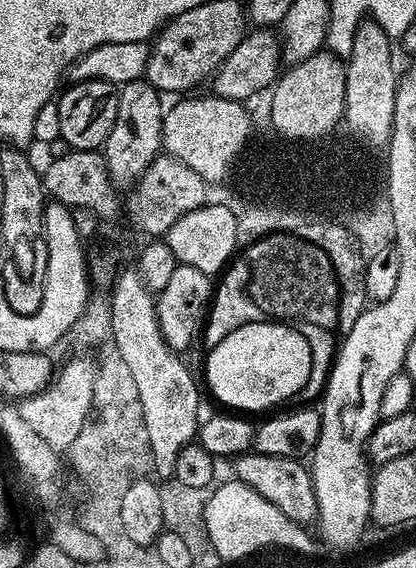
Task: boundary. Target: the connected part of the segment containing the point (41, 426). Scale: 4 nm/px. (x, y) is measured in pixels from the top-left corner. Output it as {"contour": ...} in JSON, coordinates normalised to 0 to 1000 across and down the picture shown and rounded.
{"contour":[[[209,623],[166,630],[156,646],[127,662],[123,674],[91,694],[46,704],[41,724],[77,759],[130,785],[147,798],[161,796],[171,780],[209,745],[221,725],[224,688],[236,658],[233,634],[212,632]]]}

